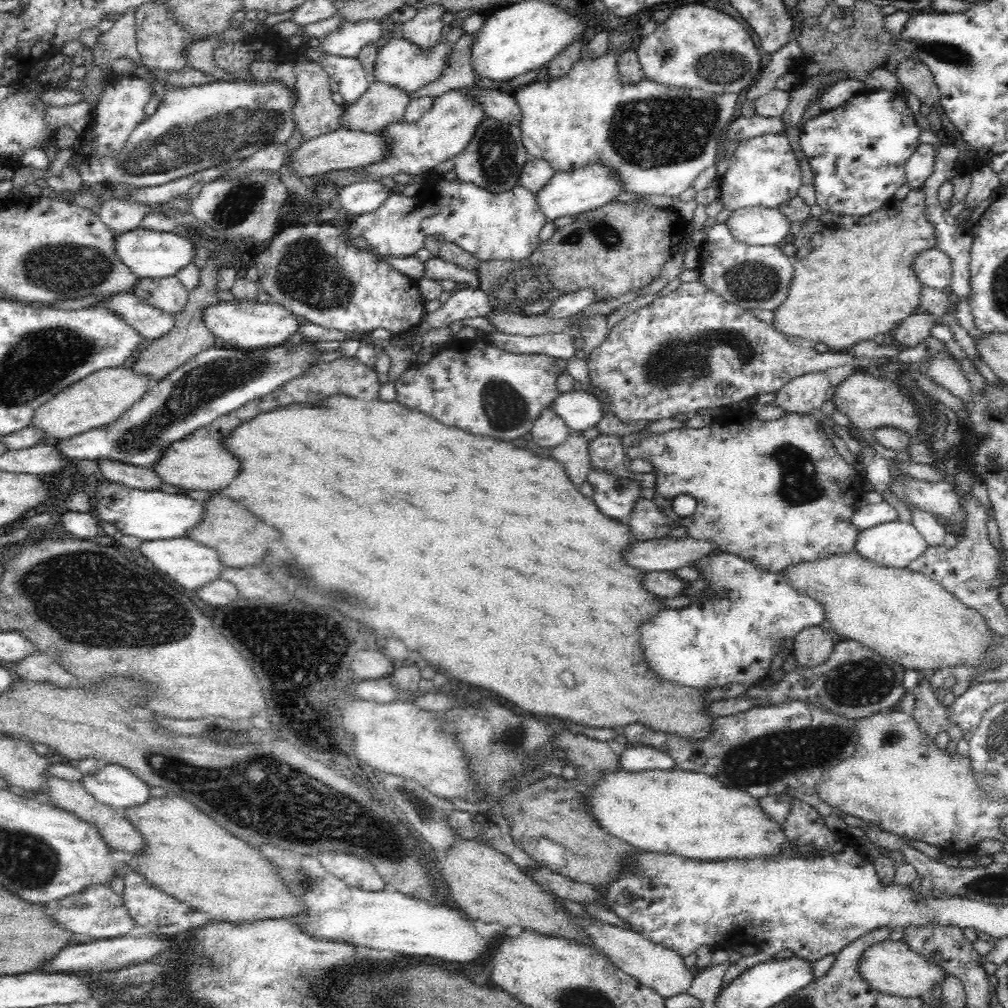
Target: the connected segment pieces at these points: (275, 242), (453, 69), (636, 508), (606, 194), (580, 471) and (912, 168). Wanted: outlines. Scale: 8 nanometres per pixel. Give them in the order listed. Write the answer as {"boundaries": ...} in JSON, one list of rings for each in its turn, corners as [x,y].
{"boundaries":[[[[312,219],[312,224],[308,226],[302,226],[301,224],[296,224],[296,228],[284,228],[282,234],[278,234],[276,238],[272,240],[272,246],[264,252],[260,253],[258,257],[258,262],[256,268],[260,270],[260,276],[262,276],[261,286],[264,286],[264,292],[270,294],[272,302],[282,305],[286,310],[289,310],[297,318],[302,318],[308,322],[312,322],[323,328],[324,330],[340,330],[342,332],[350,331],[373,331],[374,328],[386,328],[390,332],[405,332],[408,328],[413,329],[421,324],[420,318],[424,318],[424,306],[422,306],[422,298],[418,294],[418,288],[414,286],[412,280],[408,280],[408,277],[404,274],[398,274],[398,271],[392,270],[385,262],[378,262],[372,254],[364,252],[364,250],[357,250],[353,246],[348,246],[345,242],[344,234],[344,244],[338,242],[338,234],[340,232],[334,232],[334,230],[340,230],[344,232],[342,228],[334,228],[334,226],[326,226],[326,224],[316,224],[316,220]]],[[[473,36],[460,37],[450,49],[450,56],[446,58],[445,69],[441,70],[441,76],[436,77],[426,86],[409,93],[409,100],[424,98],[424,96],[434,99],[439,95],[446,94],[447,91],[470,87],[479,80],[470,63],[472,39]]],[[[637,498],[634,501],[633,509],[627,518],[630,527],[631,538],[643,541],[659,539],[666,536],[670,530],[670,520],[668,520],[656,505],[646,498]]],[[[590,162],[586,167],[579,167],[578,170],[553,174],[543,187],[537,193],[537,209],[541,210],[547,221],[556,223],[605,205],[622,192],[620,178],[617,178],[613,170],[609,170],[604,162]]],[[[571,432],[560,446],[551,450],[551,458],[558,462],[558,465],[562,465],[570,482],[578,490],[582,488],[582,484],[586,482],[592,469],[587,446],[588,441],[584,440],[579,434]]],[[[920,143],[906,162],[906,178],[910,191],[918,191],[930,178],[936,164],[936,148],[930,143]]]]}

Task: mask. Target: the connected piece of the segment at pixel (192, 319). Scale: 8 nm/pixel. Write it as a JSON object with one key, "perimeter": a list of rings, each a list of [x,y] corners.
{"perimeter":[[[204,264],[202,270],[200,270],[200,284],[198,284],[198,288],[189,292],[189,299],[184,310],[173,315],[174,324],[172,328],[165,335],[146,343],[137,354],[137,357],[134,358],[134,362],[128,366],[129,369],[133,370],[136,374],[149,375],[151,384],[158,383],[160,380],[166,378],[171,371],[188,362],[188,360],[196,356],[199,352],[214,347],[215,338],[202,324],[201,310],[205,306],[220,301],[214,296],[214,290],[216,289],[218,289],[217,282],[214,276],[212,276],[212,268]]]}

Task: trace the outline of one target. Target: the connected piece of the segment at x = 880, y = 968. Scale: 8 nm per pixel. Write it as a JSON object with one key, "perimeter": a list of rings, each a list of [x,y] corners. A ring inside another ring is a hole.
{"perimeter":[[[884,940],[870,945],[864,950],[857,961],[857,970],[861,978],[880,994],[898,995],[902,997],[916,997],[929,994],[929,988],[934,982],[941,982],[946,972],[940,966],[929,962],[921,954],[914,954],[906,943]]]}

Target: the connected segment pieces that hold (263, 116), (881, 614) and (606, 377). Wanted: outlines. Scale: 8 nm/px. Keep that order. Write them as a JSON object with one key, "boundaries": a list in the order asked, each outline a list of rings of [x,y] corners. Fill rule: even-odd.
{"boundaries":[[[[218,79],[185,87],[165,85],[154,114],[148,115],[132,130],[122,154],[116,158],[88,157],[80,165],[82,185],[92,187],[120,181],[140,188],[160,186],[220,166],[223,160],[241,161],[264,146],[277,146],[285,154],[285,143],[294,136],[297,125],[296,107],[292,104],[293,90],[278,79]]],[[[852,549],[817,561],[794,563],[785,566],[780,573],[788,578],[794,590],[821,603],[821,609],[825,611],[824,619],[830,623],[829,631],[836,639],[859,642],[904,669],[950,668],[952,665],[963,665],[960,662],[972,664],[974,658],[984,658],[990,640],[984,617],[960,604],[939,584],[916,570],[878,566]]],[[[698,281],[682,282],[676,286],[674,290],[670,290],[668,294],[657,295],[646,306],[637,309],[629,316],[613,325],[605,336],[605,340],[597,347],[587,351],[586,361],[588,366],[588,382],[585,391],[588,395],[596,397],[596,401],[600,403],[600,411],[602,411],[602,418],[607,415],[612,415],[618,422],[623,425],[632,426],[637,422],[657,422],[658,420],[665,420],[666,418],[677,418],[686,415],[697,414],[702,409],[729,409],[734,404],[743,400],[744,398],[755,398],[760,394],[775,393],[782,389],[787,382],[793,378],[806,374],[809,372],[822,372],[825,368],[832,368],[835,366],[842,366],[855,362],[855,359],[846,352],[829,351],[827,353],[818,353],[814,350],[813,344],[804,338],[796,338],[794,336],[780,334],[767,323],[759,321],[748,310],[736,306],[732,302],[725,301],[721,296],[714,294],[714,292],[704,288],[704,285]]]]}

